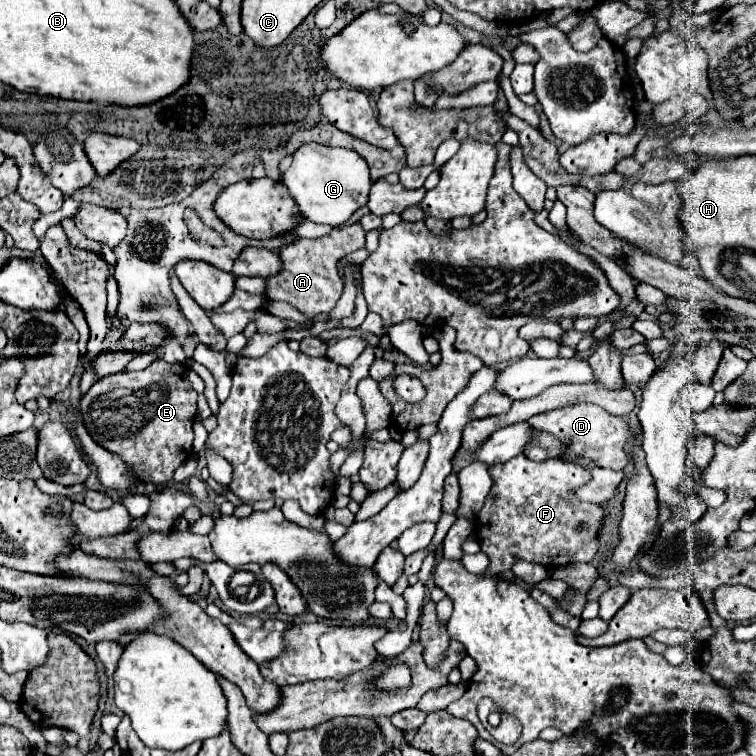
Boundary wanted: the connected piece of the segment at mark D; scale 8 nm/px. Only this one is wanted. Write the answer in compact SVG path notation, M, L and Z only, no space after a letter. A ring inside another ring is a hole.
M574 404L568 408L560 408L556 412L546 412L544 416L534 416L528 420L536 430L550 432L560 438L576 456L584 456L594 460L602 468L624 470L628 466L628 454L624 450L630 440L630 424L626 418L618 418L608 414L604 408L596 404Z

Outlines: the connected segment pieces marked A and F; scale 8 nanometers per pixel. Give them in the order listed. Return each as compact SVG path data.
M356 222L348 228L334 228L332 234L316 240L298 238L280 250L282 272L268 278L266 296L268 300L286 300L306 316L316 316L320 312L330 312L338 298L342 296L344 284L338 275L337 263L348 252L364 248L364 230Z
M516 456L504 464L490 466L490 474L494 486L474 522L478 530L474 538L490 558L484 576L498 576L510 570L516 560L542 562L546 568L592 562L600 548L598 532L608 512L602 504L582 502L574 496L574 492L592 478L586 468L566 460L534 462L526 456Z

